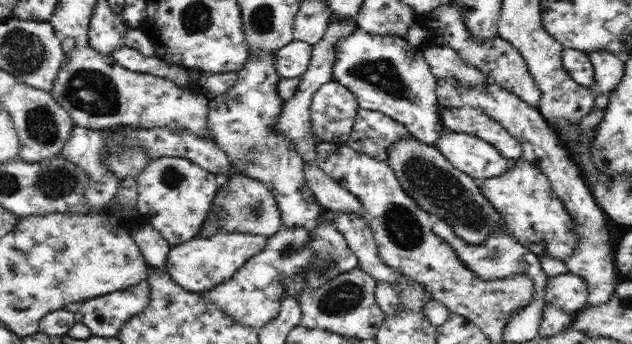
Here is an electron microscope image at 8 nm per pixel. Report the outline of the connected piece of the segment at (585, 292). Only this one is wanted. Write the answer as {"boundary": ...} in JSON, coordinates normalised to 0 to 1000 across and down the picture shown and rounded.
{"boundary":[[[903,791],[870,805],[866,826],[866,875],[878,878],[891,898],[907,907],[929,887],[932,855],[935,855],[935,823],[922,802]]]}

